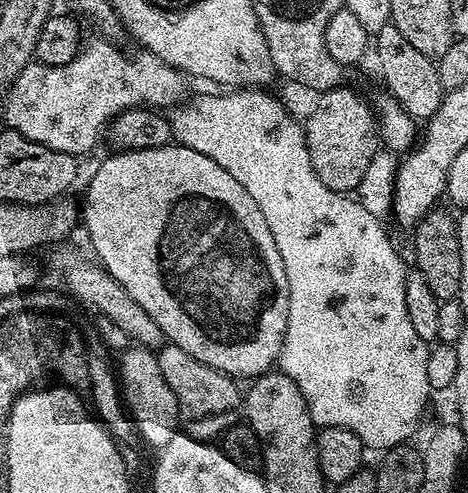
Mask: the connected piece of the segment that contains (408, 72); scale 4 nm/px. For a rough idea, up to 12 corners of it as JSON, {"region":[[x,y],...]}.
{"region":[[388,23],[372,40],[385,91],[415,121],[440,106],[435,61]]}

